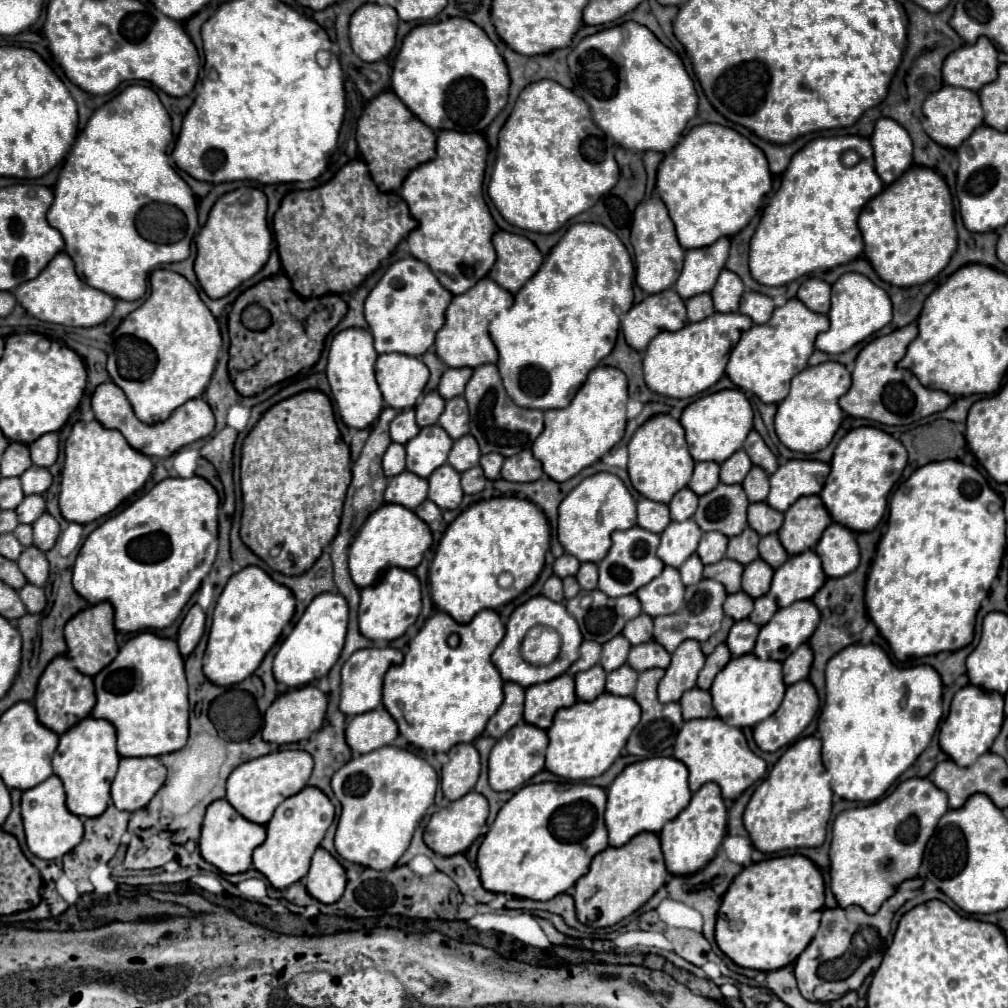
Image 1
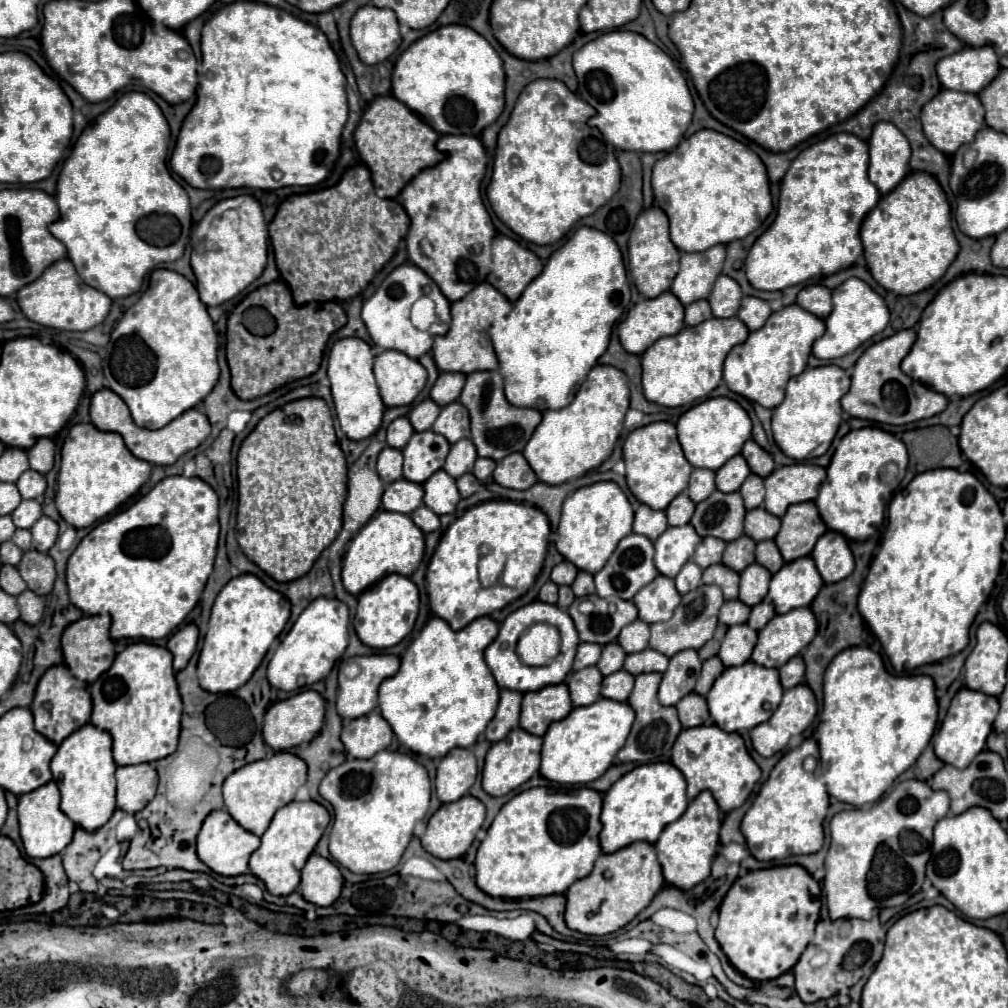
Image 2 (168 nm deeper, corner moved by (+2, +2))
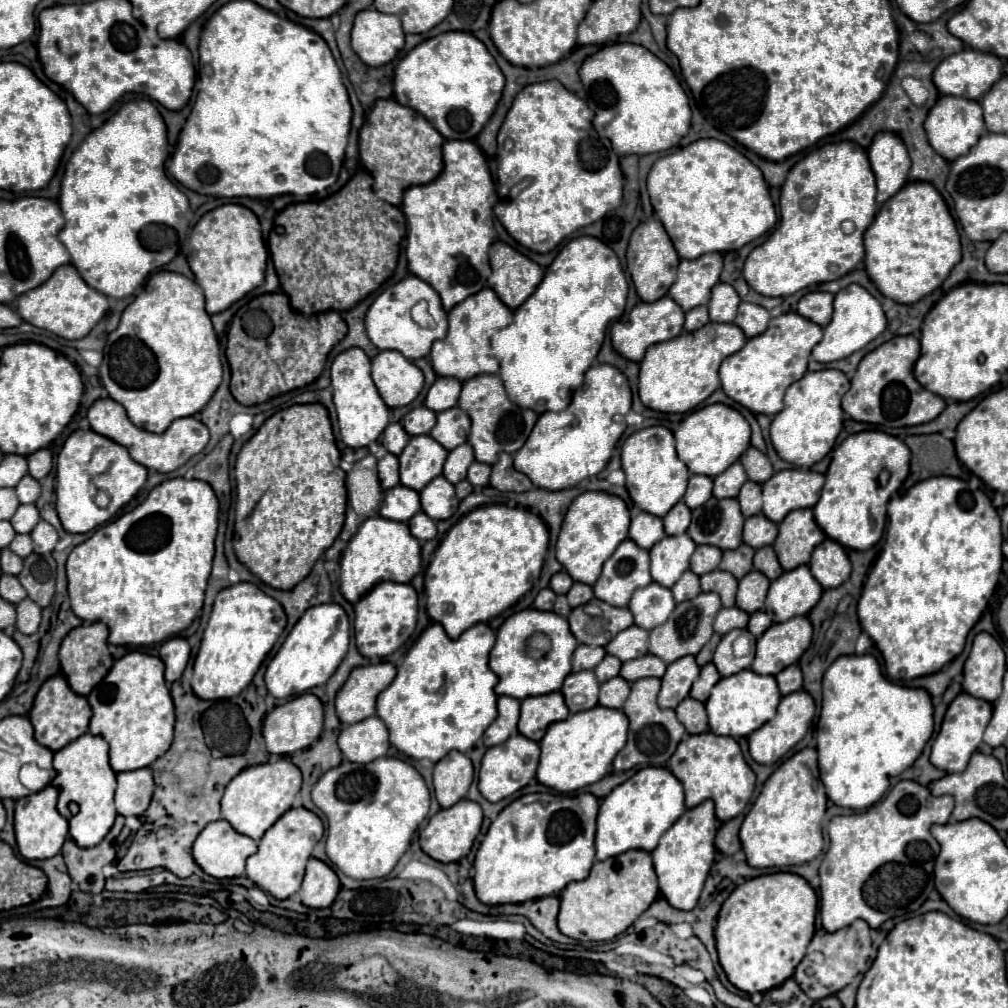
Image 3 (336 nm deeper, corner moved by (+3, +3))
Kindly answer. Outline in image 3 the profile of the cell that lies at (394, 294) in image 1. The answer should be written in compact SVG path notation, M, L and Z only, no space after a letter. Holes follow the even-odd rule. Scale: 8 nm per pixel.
M409 274L407 278L403 278L401 282L385 288L375 302L371 304L371 308L367 310L365 316L365 328L369 334L369 340L379 348L379 350L397 350L401 352L407 360L417 360L417 358L427 358L431 344L435 340L445 338L447 334L447 314L441 308L441 300L437 296L437 292L425 284L423 280L419 280L417 276ZM425 300L429 304L429 314L433 314L435 320L435 328L421 328L417 322L413 322L411 318L411 308L419 302Z

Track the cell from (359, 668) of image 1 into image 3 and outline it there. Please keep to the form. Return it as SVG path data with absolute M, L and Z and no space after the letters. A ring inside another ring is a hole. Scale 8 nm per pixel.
M389 662L355 668L335 700L339 720L349 726L369 718L375 712L377 694L393 682L395 674L397 670Z

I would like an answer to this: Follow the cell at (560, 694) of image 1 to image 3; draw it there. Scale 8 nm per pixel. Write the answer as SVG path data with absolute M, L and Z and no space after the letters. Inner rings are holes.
M551 692L545 696L531 696L521 702L519 732L533 742L539 742L545 736L549 724L565 720L569 710L561 692Z

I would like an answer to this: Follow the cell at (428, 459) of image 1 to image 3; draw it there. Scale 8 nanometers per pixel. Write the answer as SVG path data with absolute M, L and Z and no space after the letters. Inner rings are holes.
M413 436L399 456L401 484L413 490L423 490L437 478L447 460L447 450L431 436Z

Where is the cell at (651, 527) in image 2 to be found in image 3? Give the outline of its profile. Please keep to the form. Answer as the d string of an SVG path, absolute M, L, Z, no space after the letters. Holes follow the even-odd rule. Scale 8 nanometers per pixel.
M639 512L633 520L631 520L631 528L629 528L629 538L643 550L653 548L653 544L657 544L657 540L661 540L661 536L665 536L663 530L663 520L647 514L647 512Z

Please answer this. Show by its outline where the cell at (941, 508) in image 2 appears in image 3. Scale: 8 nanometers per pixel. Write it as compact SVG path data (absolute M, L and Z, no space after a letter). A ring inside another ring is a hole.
M935 476L909 488L901 500L893 498L889 502L885 546L865 580L857 614L861 628L879 648L891 680L907 682L939 672L961 654L969 630L981 618L997 586L1003 562L1001 542L1003 536L997 510L981 490L971 492L965 480Z

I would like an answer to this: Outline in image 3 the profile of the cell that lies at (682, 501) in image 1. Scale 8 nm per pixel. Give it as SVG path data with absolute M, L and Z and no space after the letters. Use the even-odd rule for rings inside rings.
M675 504L671 508L671 512L663 518L663 524L665 524L665 534L667 536L677 536L681 532L687 532L687 528L691 523L692 511L683 504Z

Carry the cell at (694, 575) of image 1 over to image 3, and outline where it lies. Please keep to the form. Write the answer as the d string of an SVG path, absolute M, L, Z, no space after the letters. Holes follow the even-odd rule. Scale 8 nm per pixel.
M687 570L679 578L679 582L671 588L671 592L673 592L673 598L675 598L677 604L681 604L685 600L691 600L693 596L697 596L701 592L701 588L699 588L699 576L693 574L691 570Z

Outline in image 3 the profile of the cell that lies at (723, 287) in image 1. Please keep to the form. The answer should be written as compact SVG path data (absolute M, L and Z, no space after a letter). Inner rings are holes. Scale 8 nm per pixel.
M715 284L709 300L709 318L711 322L733 322L741 298L729 284Z

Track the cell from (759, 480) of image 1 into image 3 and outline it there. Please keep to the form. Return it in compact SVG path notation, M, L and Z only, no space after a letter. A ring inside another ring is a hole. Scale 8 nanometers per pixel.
M747 480L743 484L737 500L741 504L741 512L743 512L745 518L755 516L755 514L761 514L761 506L763 506L763 502L761 502L761 486L757 482Z

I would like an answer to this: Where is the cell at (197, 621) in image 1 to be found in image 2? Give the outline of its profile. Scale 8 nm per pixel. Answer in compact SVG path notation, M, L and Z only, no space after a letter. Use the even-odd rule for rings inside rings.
M194 623L184 625L168 639L166 647L174 655L174 671L180 671L188 665L192 653L196 651L196 645L198 645L198 627Z

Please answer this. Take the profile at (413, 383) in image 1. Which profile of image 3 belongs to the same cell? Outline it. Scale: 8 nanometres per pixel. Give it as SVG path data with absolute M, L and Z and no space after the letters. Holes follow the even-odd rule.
M383 350L373 358L373 382L389 408L407 406L423 388L423 372L397 350Z

